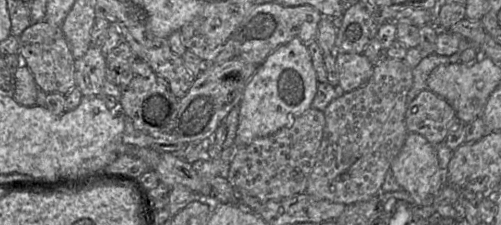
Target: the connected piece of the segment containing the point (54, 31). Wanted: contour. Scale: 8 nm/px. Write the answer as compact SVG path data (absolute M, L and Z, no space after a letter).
M45 19L33 23L18 38L18 55L33 74L38 89L45 93L67 95L76 86L76 60L60 27L49 24Z

